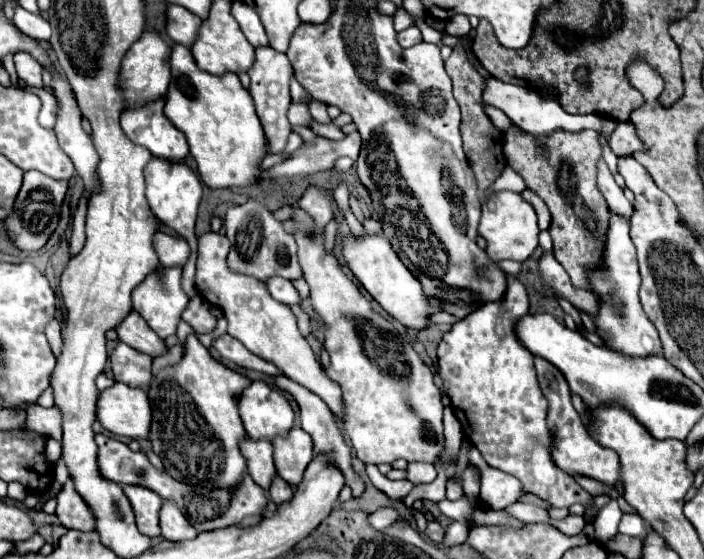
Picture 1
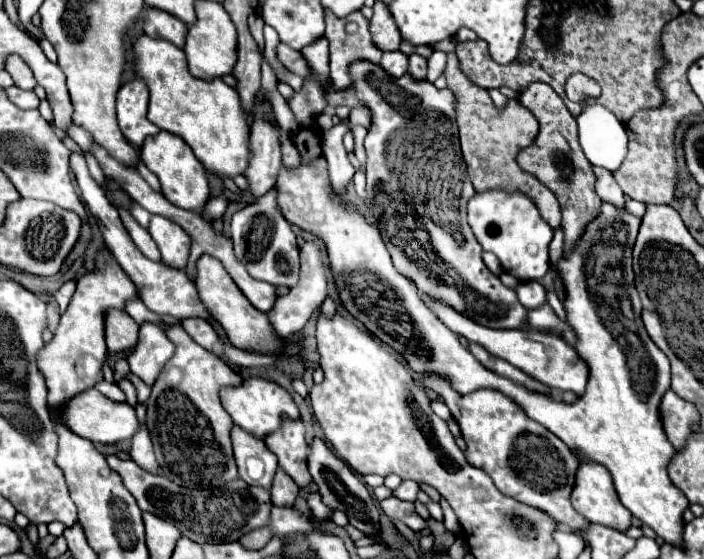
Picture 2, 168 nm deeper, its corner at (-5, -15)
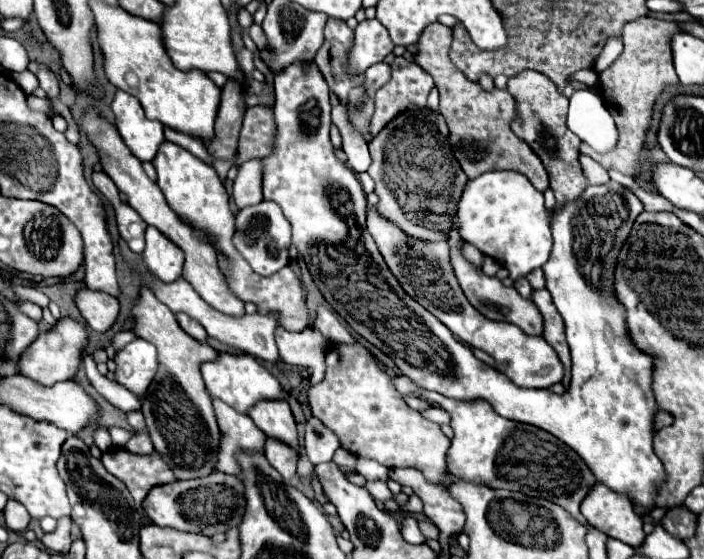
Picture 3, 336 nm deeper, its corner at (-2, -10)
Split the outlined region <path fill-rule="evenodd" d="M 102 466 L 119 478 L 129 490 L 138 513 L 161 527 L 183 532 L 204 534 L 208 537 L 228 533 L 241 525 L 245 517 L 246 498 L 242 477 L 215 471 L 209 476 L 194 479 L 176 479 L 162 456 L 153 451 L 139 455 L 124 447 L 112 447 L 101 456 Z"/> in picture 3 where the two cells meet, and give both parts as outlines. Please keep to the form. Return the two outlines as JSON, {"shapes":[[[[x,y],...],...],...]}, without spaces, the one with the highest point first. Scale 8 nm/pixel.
{"shapes":[[[[112,447],[102,453],[100,459],[102,466],[125,484],[133,496],[138,513],[142,515],[142,503],[153,486],[176,482],[176,475],[156,451],[139,455],[124,447]]],[[[215,471],[209,476],[194,479],[176,479],[176,482],[153,486],[142,503],[143,516],[161,527],[183,532],[204,534],[208,537],[228,533],[241,525],[245,517],[246,498],[242,477]]]]}

